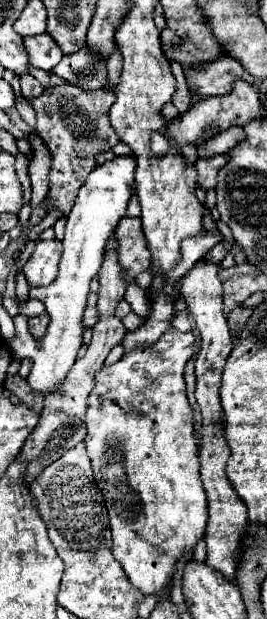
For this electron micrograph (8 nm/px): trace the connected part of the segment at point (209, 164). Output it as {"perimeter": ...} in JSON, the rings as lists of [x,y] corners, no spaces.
{"perimeter":[[[225,154],[221,156],[213,156],[213,158],[207,158],[207,160],[197,160],[195,162],[195,170],[197,170],[197,184],[203,188],[203,190],[211,190],[215,188],[215,180],[217,180],[217,172],[221,168],[221,164],[225,164]]]}

